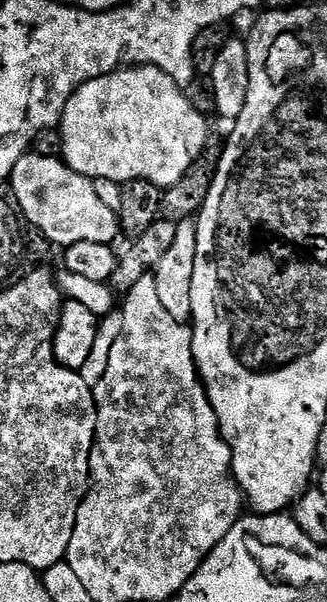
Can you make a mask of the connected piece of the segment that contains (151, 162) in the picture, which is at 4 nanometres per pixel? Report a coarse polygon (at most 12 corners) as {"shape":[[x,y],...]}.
{"shape":[[118,68],[74,90],[72,172],[169,188],[209,128],[166,72]]}

